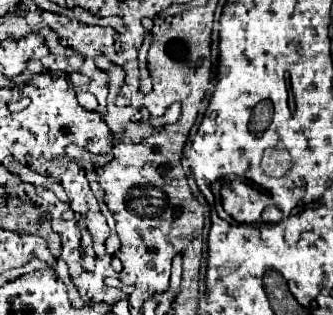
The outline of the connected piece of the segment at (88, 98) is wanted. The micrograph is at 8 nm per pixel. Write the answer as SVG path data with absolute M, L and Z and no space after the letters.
M75 74L75 82L72 82L72 84L75 86L79 104L89 111L94 111L97 108L97 100L92 93L81 91L79 87L79 75L80 74Z

